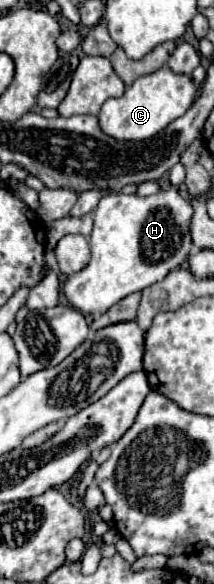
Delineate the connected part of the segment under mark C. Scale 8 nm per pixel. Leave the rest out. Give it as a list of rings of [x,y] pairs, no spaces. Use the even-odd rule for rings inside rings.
[[[168,65],[154,73],[138,77],[130,87],[126,87],[122,97],[106,99],[98,113],[100,129],[118,141],[142,141],[154,133],[166,129],[174,119],[182,117],[196,99],[196,85],[190,75],[174,73]]]

